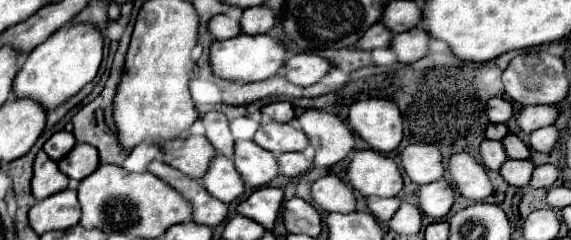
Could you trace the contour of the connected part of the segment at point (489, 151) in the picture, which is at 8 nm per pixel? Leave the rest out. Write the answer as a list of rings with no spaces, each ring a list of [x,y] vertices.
[[[485,139],[479,147],[479,153],[481,153],[481,161],[487,169],[491,171],[499,171],[499,167],[507,161],[507,155],[505,155],[505,149],[501,145],[501,141],[489,141]]]

